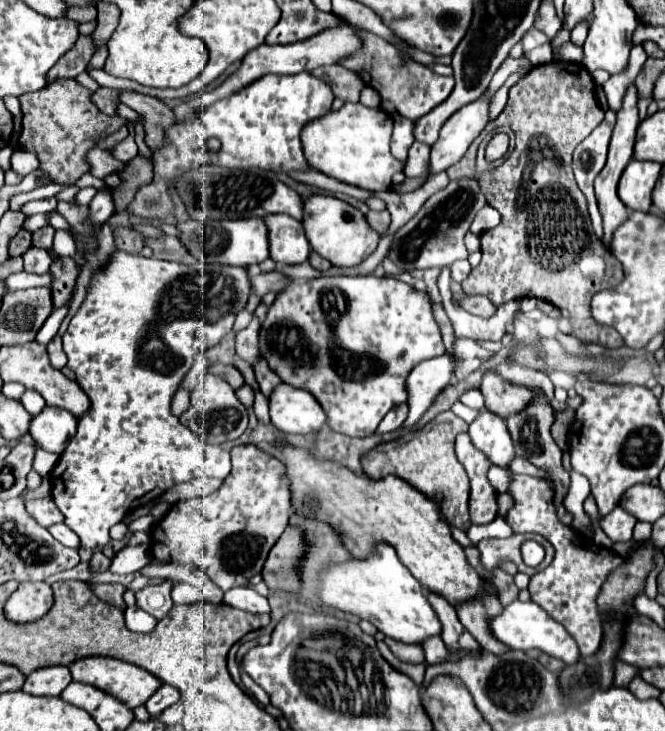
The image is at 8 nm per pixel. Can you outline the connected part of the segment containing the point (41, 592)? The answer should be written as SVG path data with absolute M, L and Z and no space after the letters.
M22 582L4 604L10 622L26 624L40 620L52 608L52 588L46 582Z

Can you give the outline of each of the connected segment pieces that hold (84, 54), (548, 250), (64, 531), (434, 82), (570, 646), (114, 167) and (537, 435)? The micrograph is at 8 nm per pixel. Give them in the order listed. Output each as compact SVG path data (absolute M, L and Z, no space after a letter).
M80 36L76 40L76 44L48 70L46 82L50 84L52 80L58 80L58 78L76 78L80 72L84 72L92 54L94 54L92 38L90 36Z
M556 60L556 62L542 64L542 66L534 66L518 84L514 84L514 86L510 88L508 104L506 104L506 108L502 110L502 114L494 120L494 126L510 126L512 132L516 132L516 148L514 148L514 152L512 152L498 168L488 170L488 172L484 172L484 174L478 176L478 184L480 184L480 188L482 188L482 192L484 192L488 204L490 204L492 208L496 208L496 210L502 214L502 222L500 222L496 228L486 230L486 232L480 236L480 240L482 240L482 262L478 264L478 268L472 268L470 276L462 282L462 288L464 288L466 294L480 294L480 296L490 298L490 302L492 302L494 306L500 306L500 304L510 302L510 300L526 298L526 296L546 300L546 302L550 302L550 304L554 304L554 306L558 306L558 308L562 308L562 310L568 310L570 322L574 324L574 336L582 338L584 342L594 342L594 344L600 344L600 346L612 350L612 348L620 348L624 342L622 342L622 338L620 338L620 334L618 334L616 330L612 330L610 326L602 326L602 324L598 324L598 322L592 318L592 314L590 314L590 300L592 300L592 296L594 296L596 292L616 288L616 286L622 282L624 272L622 272L622 264L608 252L608 248L606 248L606 246L598 240L598 236L594 234L592 224L590 224L590 214L588 214L586 198L584 198L584 194L580 192L578 184L574 182L574 174L572 174L572 152L574 152L574 148L576 148L576 146L602 122L602 118L604 118L604 110L598 106L594 88L596 88L594 78L590 76L590 72L588 72L582 64L564 62L564 60Z
M54 524L54 526L50 526L48 530L50 530L50 534L52 534L60 544L64 544L64 546L68 546L68 548L78 548L78 546L80 546L80 538L78 538L66 524Z
M362 30L358 36L362 38L362 48L356 54L344 58L340 64L348 70L354 70L370 88L374 88L380 94L382 102L392 102L394 108L404 118L418 120L420 116L428 114L432 108L436 108L450 96L454 88L452 76L450 78L438 76L424 64L418 64L414 60L404 60L402 54L390 42L368 30Z
M514 600L512 604L508 604L500 616L492 618L492 632L494 636L504 642L506 646L514 648L514 650L542 650L548 656L554 656L566 664L574 664L580 658L580 652L576 648L576 642L572 640L572 636L566 632L566 628L562 624L558 624L554 618L550 618L538 604L530 602L520 602Z
M94 148L88 154L88 162L90 162L90 174L96 178L106 178L108 174L114 172L122 172L126 166L118 160L112 160L110 152L102 150L102 148Z
M536 396L534 402L530 406L526 406L526 410L522 410L522 414L514 414L514 418L506 420L506 426L512 434L512 440L516 444L516 456L522 456L526 460L530 460L534 466L538 466L540 470L548 472L548 476L552 478L554 486L556 486L556 508L558 508L558 516L564 524L572 524L574 516L564 508L564 496L568 494L570 488L570 474L564 470L562 466L562 450L556 446L556 442L550 438L550 426L554 422L554 408L550 406L550 402L544 396Z

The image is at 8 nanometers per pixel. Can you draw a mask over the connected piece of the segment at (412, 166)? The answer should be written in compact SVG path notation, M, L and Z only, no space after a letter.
M414 142L414 146L410 146L410 152L408 152L408 162L406 162L404 174L408 178L424 176L428 170L428 156L430 156L430 146L422 144L422 142Z

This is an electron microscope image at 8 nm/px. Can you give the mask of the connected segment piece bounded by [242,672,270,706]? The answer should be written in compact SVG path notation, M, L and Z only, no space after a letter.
M242 672L242 684L246 686L246 690L262 704L262 706L266 706L266 704L270 704L270 698L268 698L268 694L264 692L264 688L260 688L246 672Z

